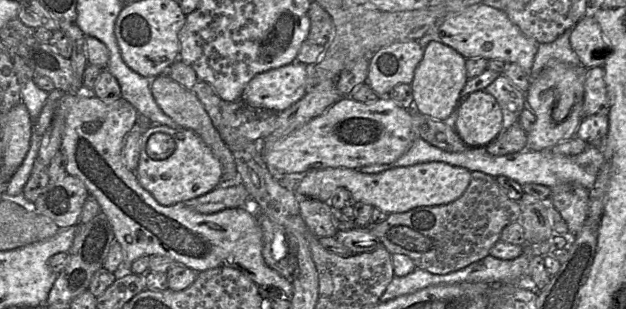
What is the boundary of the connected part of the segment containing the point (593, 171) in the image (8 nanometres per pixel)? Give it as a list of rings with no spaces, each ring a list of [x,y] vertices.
[[[416,138],[409,149],[394,162],[389,164],[366,165],[358,170],[367,174],[376,174],[393,168],[419,163],[444,162],[452,166],[466,168],[471,172],[480,171],[494,178],[506,176],[518,182],[520,185],[540,184],[553,187],[562,183],[575,182],[586,189],[591,189],[604,161],[605,157],[603,153],[596,146],[588,146],[583,152],[572,156],[555,154],[550,149],[540,151],[525,149],[514,154],[495,156],[488,153],[485,147],[467,147],[462,152],[447,152],[431,145],[422,138]]]

